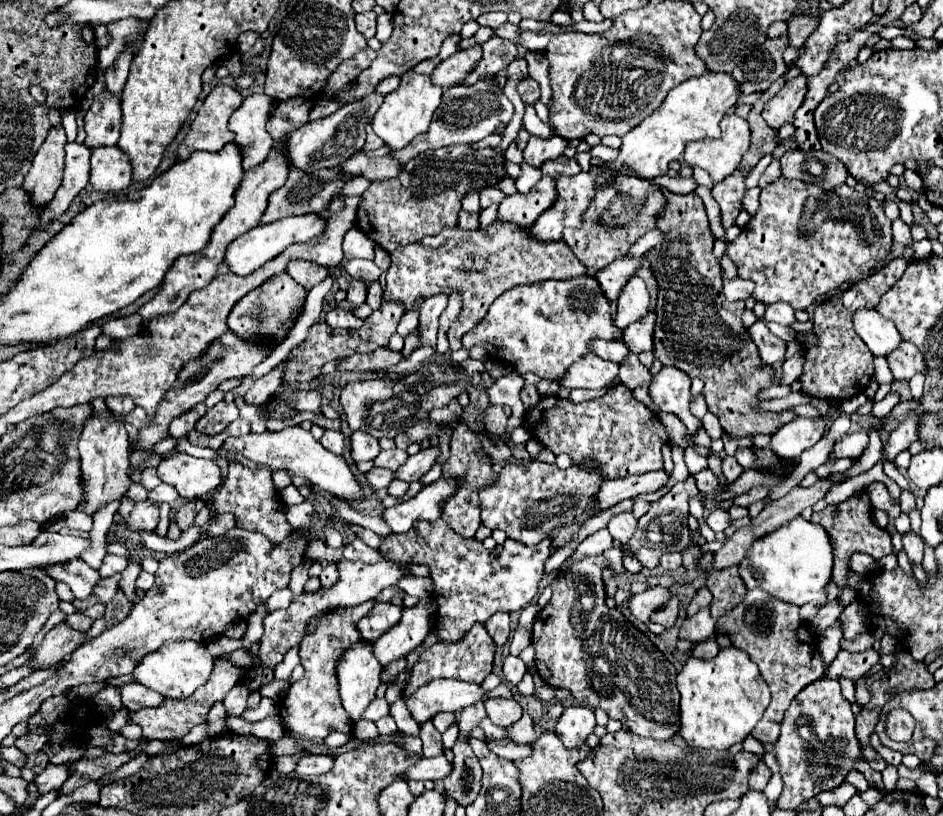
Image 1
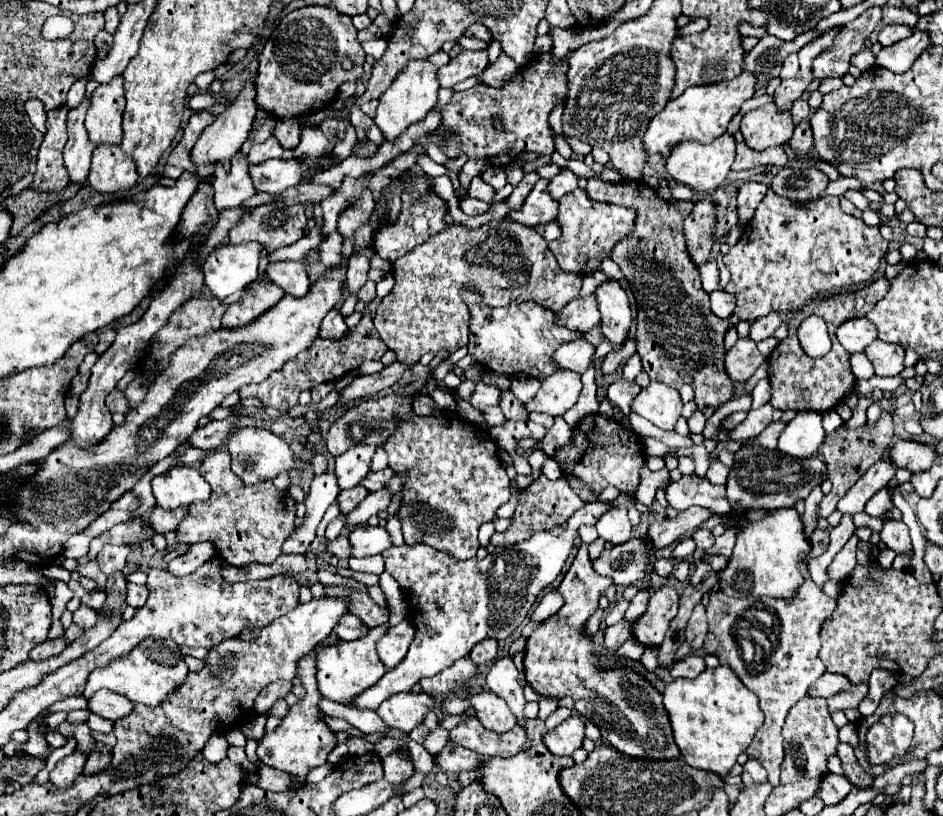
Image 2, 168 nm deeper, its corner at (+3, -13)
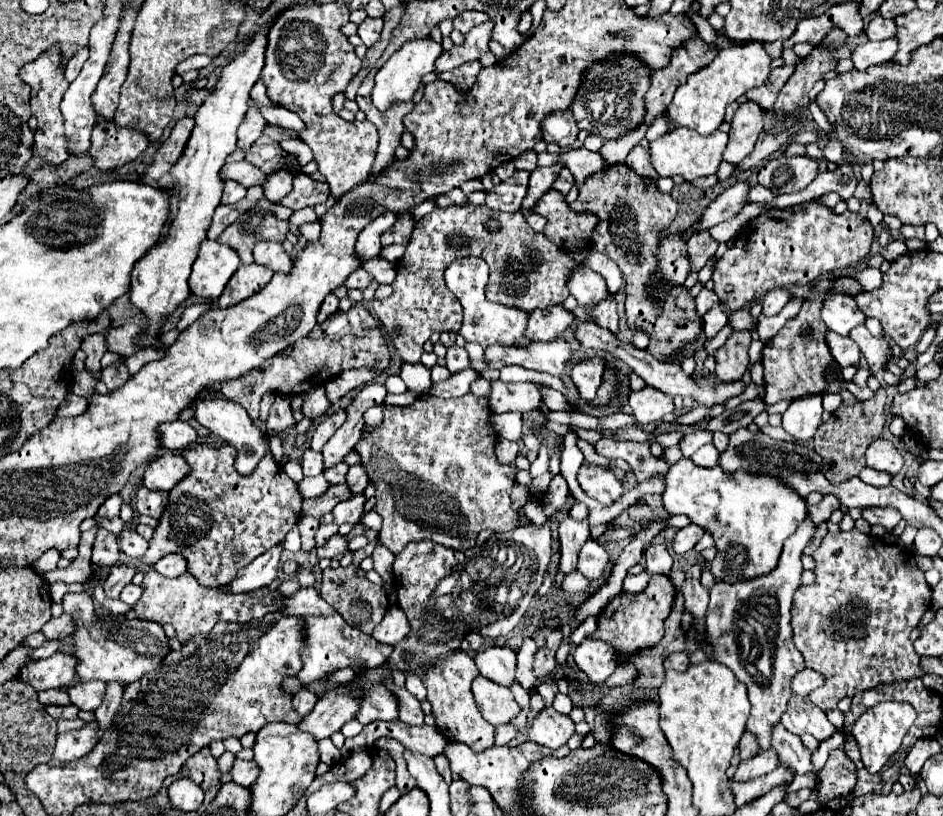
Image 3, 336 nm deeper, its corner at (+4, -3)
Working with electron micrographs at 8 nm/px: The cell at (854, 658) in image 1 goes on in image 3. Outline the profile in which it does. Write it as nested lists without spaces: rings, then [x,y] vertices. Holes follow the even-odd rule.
[[[804,669],[800,671],[792,681],[792,693],[796,695],[810,695],[814,689],[824,685],[824,677],[818,671]]]

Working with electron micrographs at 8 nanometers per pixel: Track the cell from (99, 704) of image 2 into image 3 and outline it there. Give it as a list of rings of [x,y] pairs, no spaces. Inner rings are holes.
[[[78,681],[78,683],[72,683],[66,691],[78,709],[96,711],[106,697],[106,683],[102,683],[102,681],[80,683]]]

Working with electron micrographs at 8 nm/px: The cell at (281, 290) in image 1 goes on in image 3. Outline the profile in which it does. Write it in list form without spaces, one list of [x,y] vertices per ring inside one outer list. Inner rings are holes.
[[[242,265],[238,267],[238,271],[234,273],[234,279],[230,279],[230,283],[226,285],[226,291],[218,297],[218,305],[222,309],[238,305],[240,301],[252,297],[254,293],[258,293],[260,289],[264,289],[270,279],[274,277],[274,273],[262,265]]]

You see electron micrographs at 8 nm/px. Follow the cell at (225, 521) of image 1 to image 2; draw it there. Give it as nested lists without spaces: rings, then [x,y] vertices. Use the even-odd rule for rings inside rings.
[[[207,541],[207,543],[195,543],[195,545],[189,545],[189,551],[181,557],[175,557],[169,561],[167,565],[167,571],[175,577],[185,577],[187,573],[199,569],[205,561],[209,561],[211,557],[215,555],[215,549],[213,549],[213,543]]]

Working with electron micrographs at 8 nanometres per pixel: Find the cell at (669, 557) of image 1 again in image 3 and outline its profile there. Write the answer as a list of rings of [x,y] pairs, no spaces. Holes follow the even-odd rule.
[[[650,545],[646,549],[644,559],[646,559],[646,569],[650,573],[664,573],[664,575],[670,573],[672,563],[674,563],[672,555],[668,553],[668,549],[664,545]]]

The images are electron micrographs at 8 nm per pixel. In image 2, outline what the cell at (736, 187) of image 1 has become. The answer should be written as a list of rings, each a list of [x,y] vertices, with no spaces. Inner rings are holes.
[[[707,197],[695,203],[691,215],[683,223],[683,235],[687,237],[687,253],[691,253],[691,261],[695,261],[697,267],[701,267],[709,257],[709,251],[713,247],[711,239],[713,227],[715,227],[715,205]]]

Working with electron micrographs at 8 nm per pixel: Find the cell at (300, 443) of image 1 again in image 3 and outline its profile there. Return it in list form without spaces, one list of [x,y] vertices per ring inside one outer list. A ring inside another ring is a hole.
[[[216,397],[216,399],[196,399],[194,403],[194,409],[196,409],[196,419],[202,427],[210,429],[214,435],[218,435],[224,443],[230,443],[234,449],[236,449],[236,471],[240,475],[250,475],[254,471],[254,467],[262,461],[262,457],[268,453],[270,449],[270,435],[266,431],[262,431],[248,415],[248,411],[234,403],[234,401],[228,401],[228,399],[222,399],[222,397]]]

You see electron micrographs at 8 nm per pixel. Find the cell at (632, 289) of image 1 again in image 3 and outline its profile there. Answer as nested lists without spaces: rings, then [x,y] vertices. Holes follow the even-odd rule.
[[[578,265],[578,271],[574,275],[570,275],[570,293],[576,297],[578,305],[592,309],[594,305],[598,305],[600,301],[612,297],[612,293],[608,291],[606,279],[590,269],[586,269],[584,265]]]

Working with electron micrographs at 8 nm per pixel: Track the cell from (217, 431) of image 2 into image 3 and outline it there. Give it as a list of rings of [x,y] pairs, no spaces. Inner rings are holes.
[[[176,419],[174,423],[164,423],[162,425],[162,439],[164,439],[162,447],[184,449],[184,447],[198,441],[198,431],[190,423]]]

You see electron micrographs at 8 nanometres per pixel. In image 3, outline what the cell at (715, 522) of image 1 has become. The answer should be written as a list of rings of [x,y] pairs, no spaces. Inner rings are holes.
[[[694,523],[684,527],[684,529],[680,529],[676,533],[676,537],[674,537],[674,553],[684,555],[686,551],[690,551],[702,539],[702,535],[704,535],[704,529],[694,525]]]

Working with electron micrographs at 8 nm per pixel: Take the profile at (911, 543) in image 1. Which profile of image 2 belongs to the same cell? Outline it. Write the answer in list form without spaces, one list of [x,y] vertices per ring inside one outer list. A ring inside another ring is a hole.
[[[885,519],[883,529],[881,529],[881,541],[893,549],[895,553],[909,553],[911,551],[911,539],[909,539],[909,529],[903,521],[893,521]]]

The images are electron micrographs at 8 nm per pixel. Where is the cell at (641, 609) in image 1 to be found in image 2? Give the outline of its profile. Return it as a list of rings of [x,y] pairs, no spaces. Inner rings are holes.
[[[621,621],[621,623],[605,629],[603,647],[605,647],[607,653],[609,651],[617,651],[627,639],[631,639],[631,623],[629,621]]]

